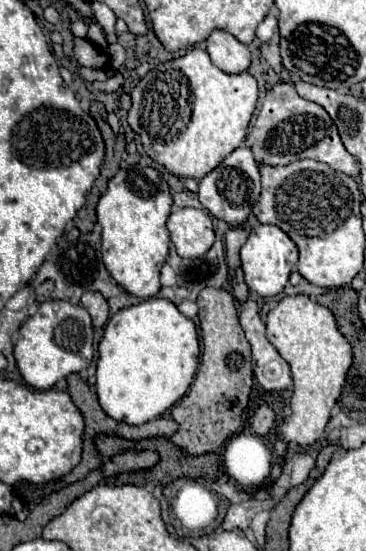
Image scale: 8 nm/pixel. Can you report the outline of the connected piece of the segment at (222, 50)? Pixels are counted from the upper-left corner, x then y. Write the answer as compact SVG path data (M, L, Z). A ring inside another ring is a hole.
M214 30L206 40L206 52L210 54L212 62L228 72L228 74L240 74L248 72L250 68L250 50L246 44L238 42L232 34L224 30Z

